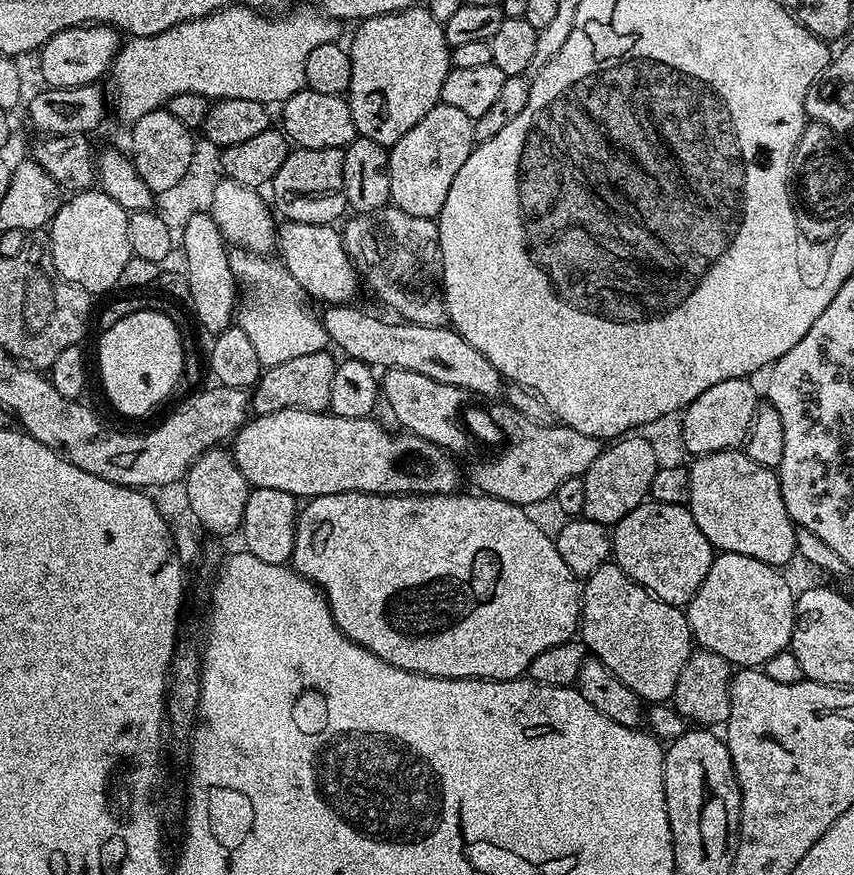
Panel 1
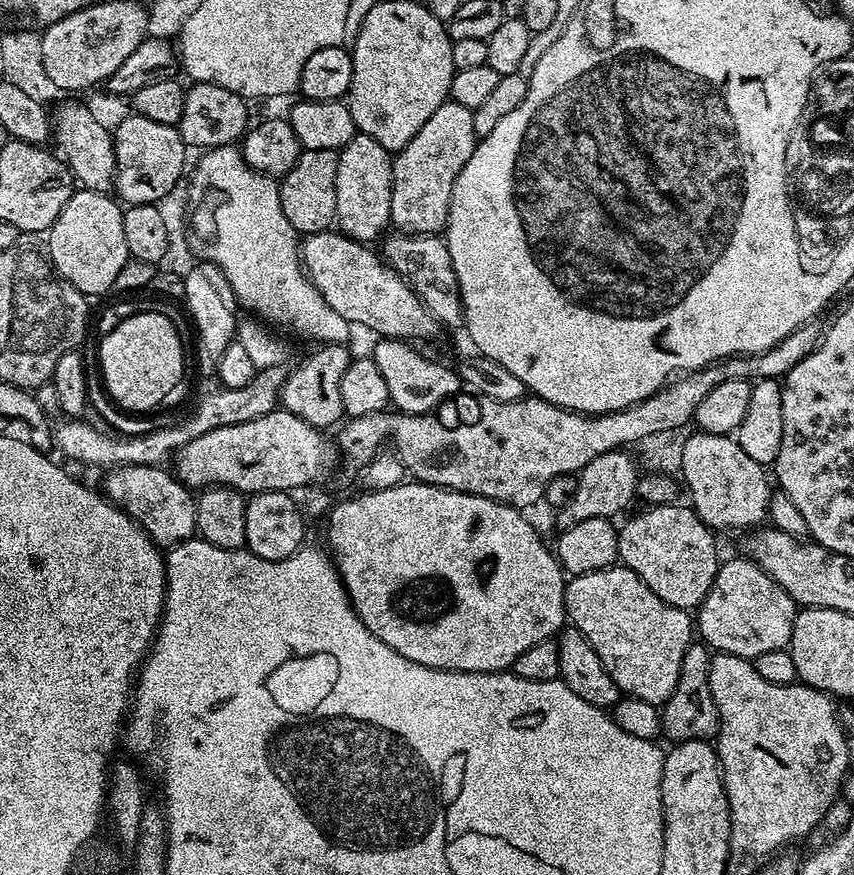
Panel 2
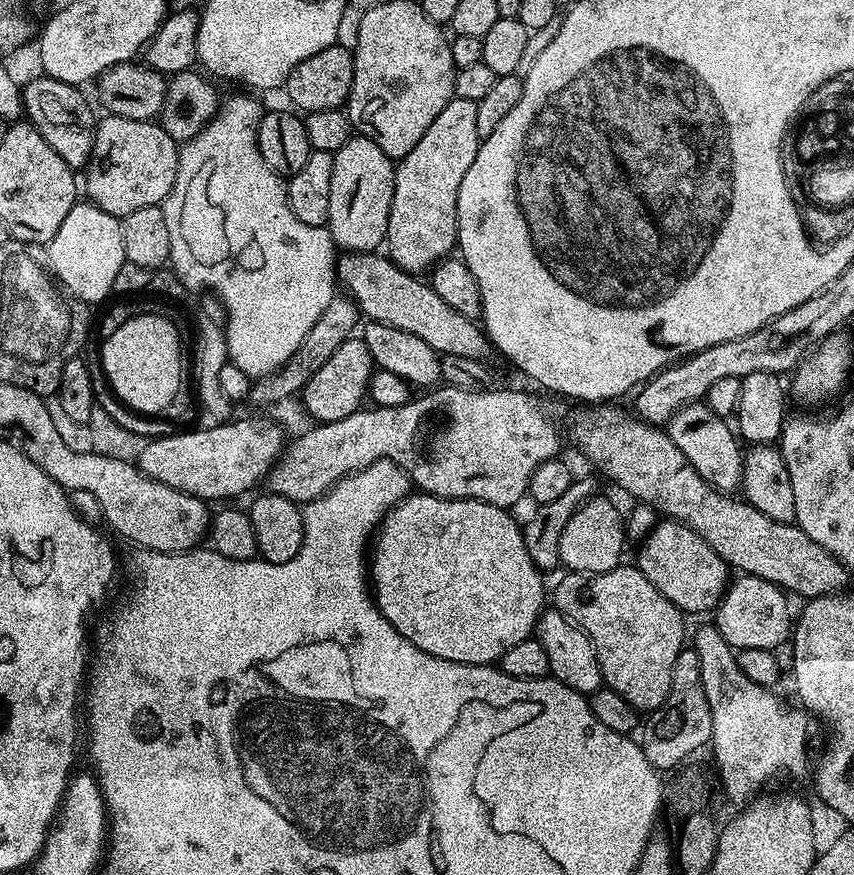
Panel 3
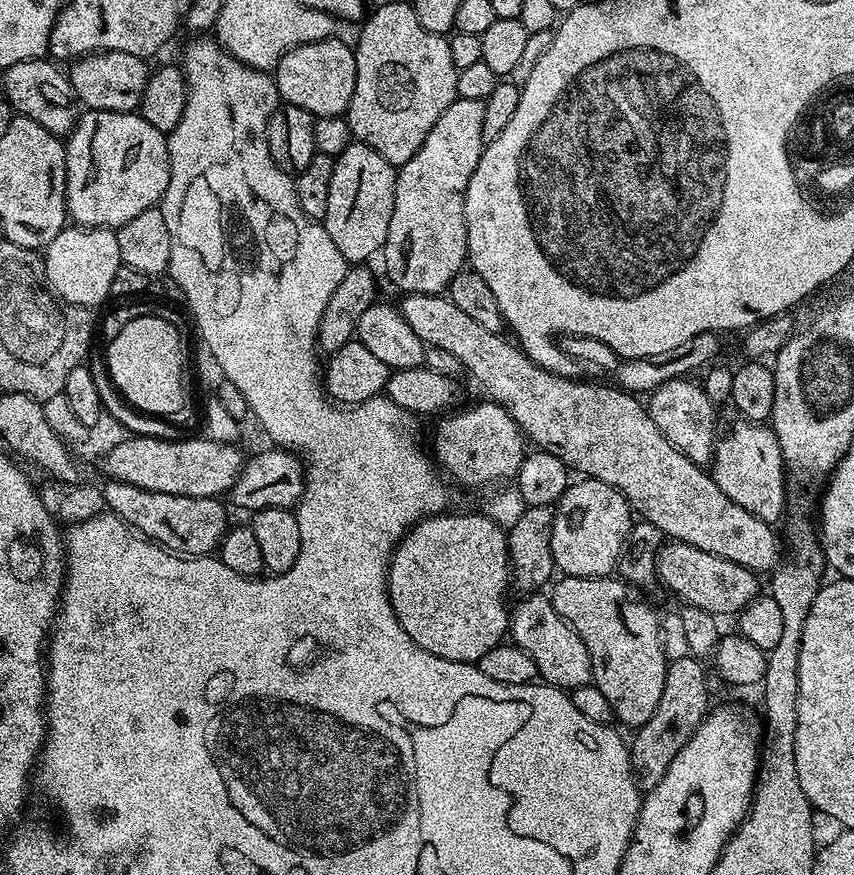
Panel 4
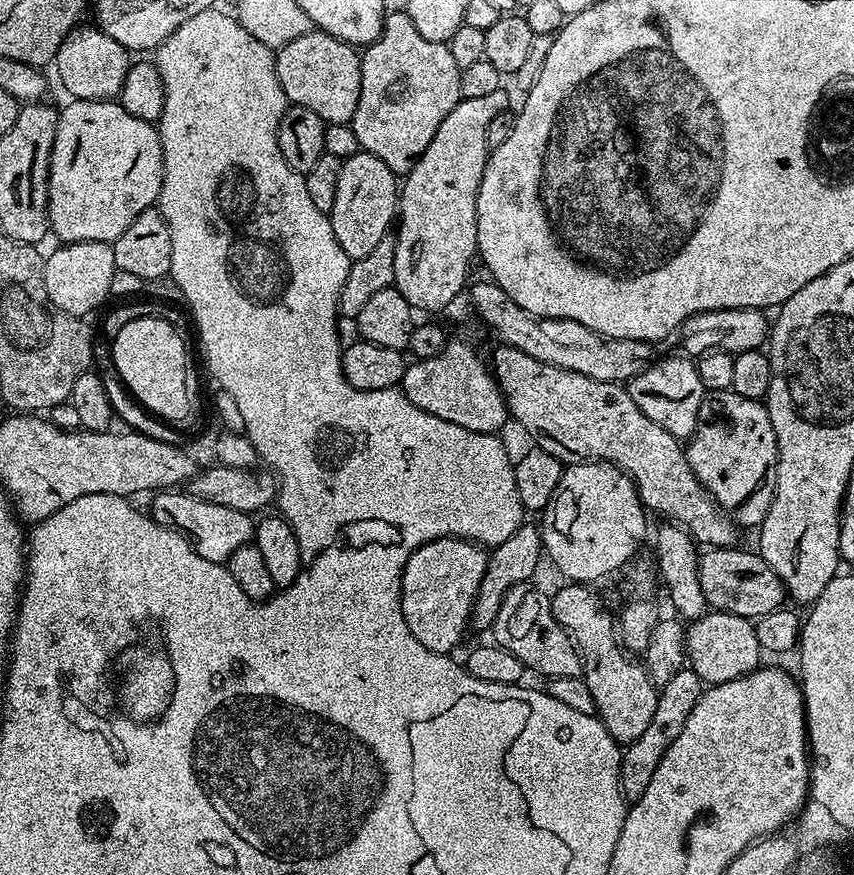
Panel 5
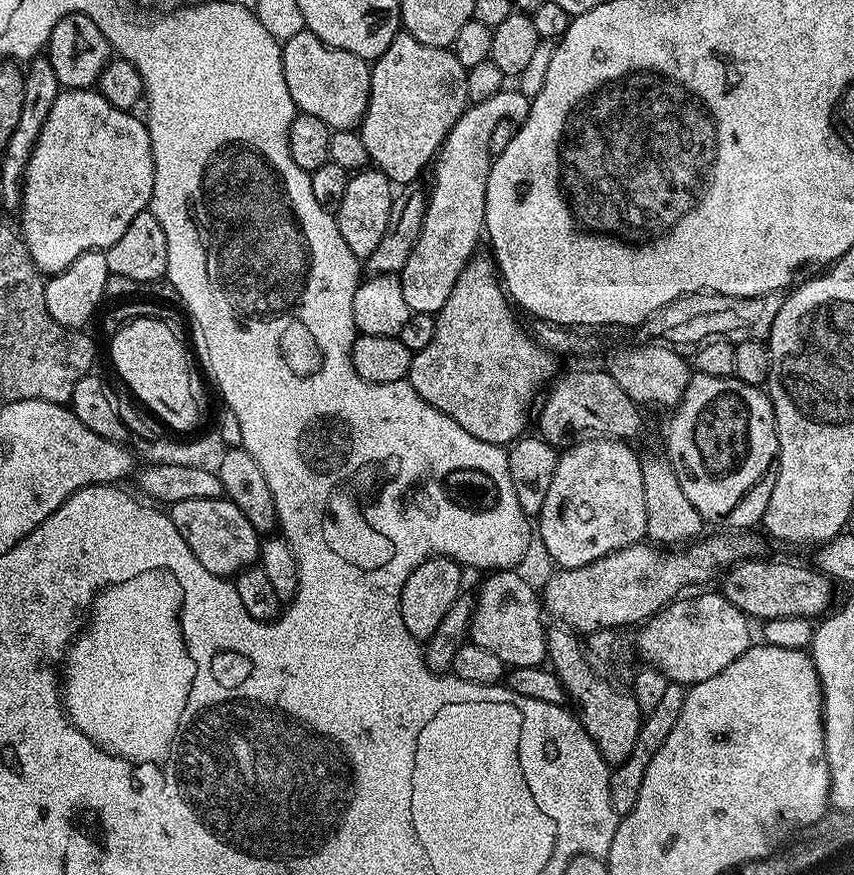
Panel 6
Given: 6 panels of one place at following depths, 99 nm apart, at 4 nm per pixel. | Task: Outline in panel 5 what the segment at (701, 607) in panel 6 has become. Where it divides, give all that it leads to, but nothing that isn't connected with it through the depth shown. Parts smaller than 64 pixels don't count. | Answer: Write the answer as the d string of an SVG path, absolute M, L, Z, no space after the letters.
M709 610L687 625L686 656L690 667L705 685L711 686L742 678L762 664L762 649L755 623L747 616Z

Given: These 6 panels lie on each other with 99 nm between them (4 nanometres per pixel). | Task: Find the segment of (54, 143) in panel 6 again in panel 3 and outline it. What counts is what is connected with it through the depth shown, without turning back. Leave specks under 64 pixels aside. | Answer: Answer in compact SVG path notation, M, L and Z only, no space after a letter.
M111 114L105 115L96 125L96 137L92 143L92 158L86 165L88 177L83 177L82 184L88 187L87 199L106 210L112 216L121 218L134 214L134 210L142 210L142 206L160 206L170 194L176 181L178 170L177 141L166 134L166 130L159 123L151 120L135 120L122 118Z

